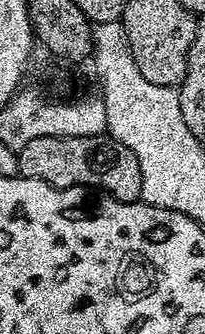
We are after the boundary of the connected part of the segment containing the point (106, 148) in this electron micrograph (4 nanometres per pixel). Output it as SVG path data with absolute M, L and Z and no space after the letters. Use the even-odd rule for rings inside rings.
M108 135L34 138L16 153L18 173L32 180L42 180L56 188L96 190L124 204L136 204L141 200L143 174L139 172L139 158L135 158L127 146Z

